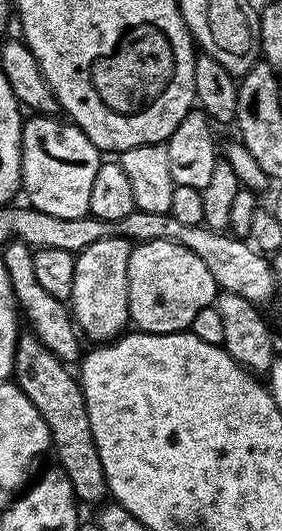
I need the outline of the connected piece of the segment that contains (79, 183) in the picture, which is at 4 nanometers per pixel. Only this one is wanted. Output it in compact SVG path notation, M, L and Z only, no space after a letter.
M30 116L22 123L22 184L25 201L49 216L76 220L90 213L92 183L104 158L96 144L69 120Z

